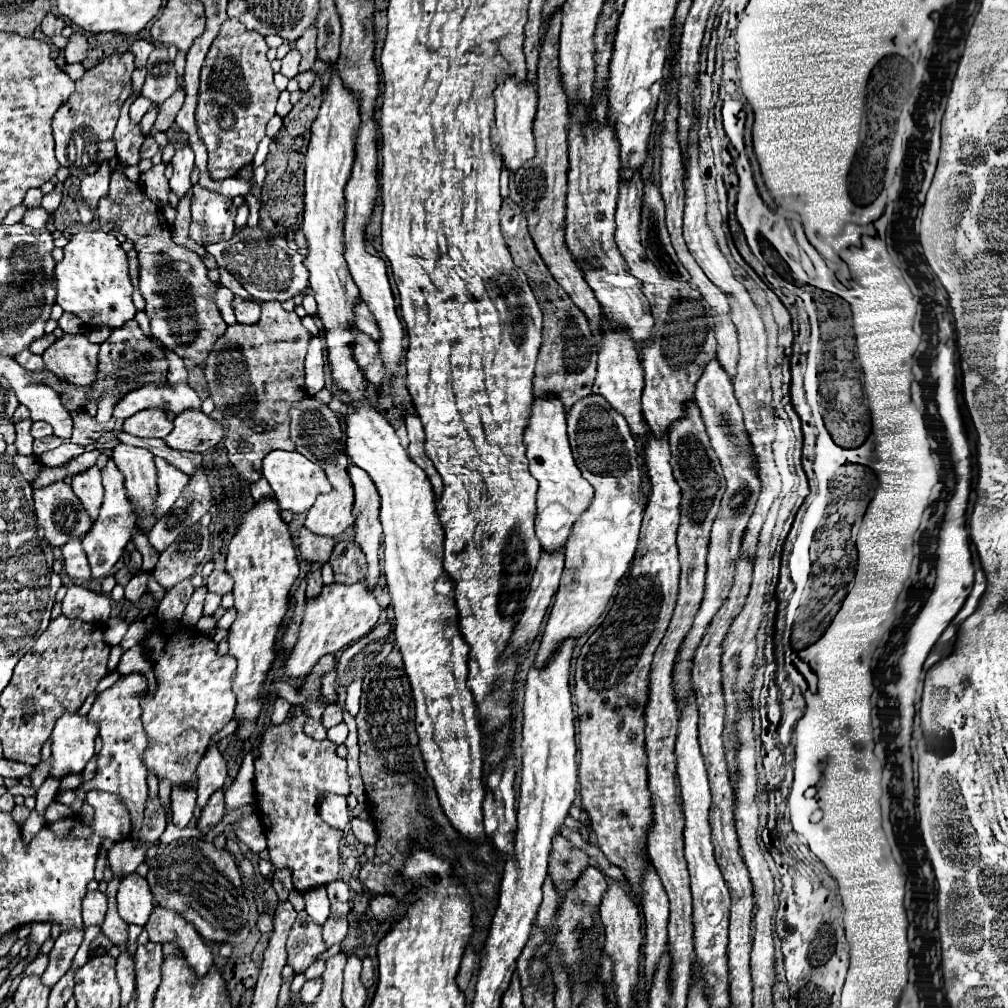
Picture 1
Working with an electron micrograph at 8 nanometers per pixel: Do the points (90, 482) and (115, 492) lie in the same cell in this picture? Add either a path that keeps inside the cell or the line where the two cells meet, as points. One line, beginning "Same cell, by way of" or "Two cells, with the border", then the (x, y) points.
Two cells, with the border (93, 523), (96, 522), (96, 520), (98, 519), (100, 508), (102, 507), (104, 501), (105, 492), (101, 481), (101, 471)

